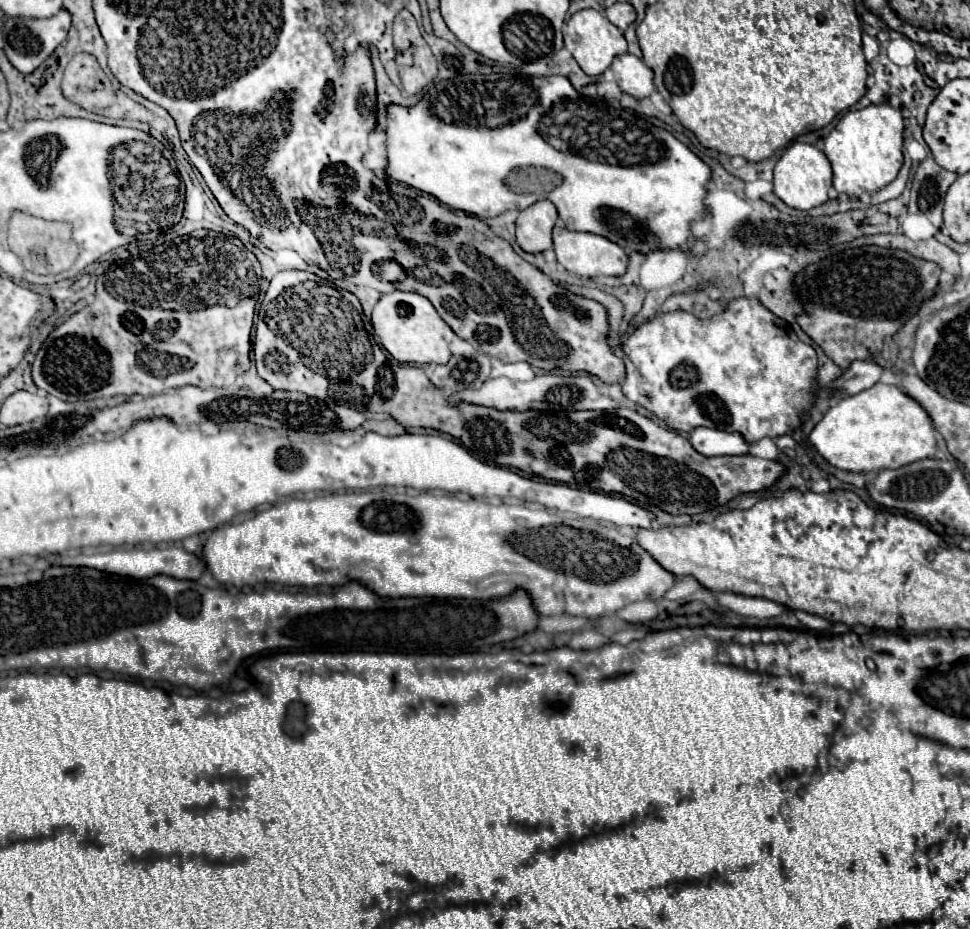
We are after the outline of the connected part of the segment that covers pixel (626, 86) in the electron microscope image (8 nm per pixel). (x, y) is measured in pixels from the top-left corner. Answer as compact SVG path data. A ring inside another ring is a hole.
M623 53L615 57L611 63L611 71L615 73L619 87L637 99L649 97L651 91L655 89L653 71L643 63L643 59L631 53Z

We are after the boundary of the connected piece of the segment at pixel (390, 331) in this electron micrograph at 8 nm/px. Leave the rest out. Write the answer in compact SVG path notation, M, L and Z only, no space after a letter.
M405 291L387 293L375 305L371 321L375 321L373 329L379 335L383 347L401 363L447 363L451 357L449 345L455 333L439 317L427 297Z

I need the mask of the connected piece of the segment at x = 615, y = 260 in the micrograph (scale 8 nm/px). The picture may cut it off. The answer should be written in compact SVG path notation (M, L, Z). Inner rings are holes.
M557 225L553 229L553 243L555 243L557 261L569 273L575 273L579 277L603 277L603 275L621 277L621 275L625 275L625 269L627 269L627 253L617 243L611 243L609 239L603 239L601 235L577 233L577 231L569 231L569 229Z

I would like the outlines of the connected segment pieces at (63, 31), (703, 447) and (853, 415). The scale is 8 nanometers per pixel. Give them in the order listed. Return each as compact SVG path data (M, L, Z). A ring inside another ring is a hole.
M61 9L57 15L49 19L29 19L29 17L9 17L3 25L3 39L5 39L5 55L7 59L23 73L35 71L43 59L47 59L55 47L67 37L67 31L71 27L71 15L67 9Z
M709 427L693 429L689 435L689 441L701 455L707 455L707 457L747 455L751 449L751 443L747 443L741 433L727 433L727 431L709 429Z
M875 383L873 387L845 397L823 415L809 435L811 445L833 467L863 473L879 469L899 469L907 463L935 455L935 429L929 415L899 387Z

